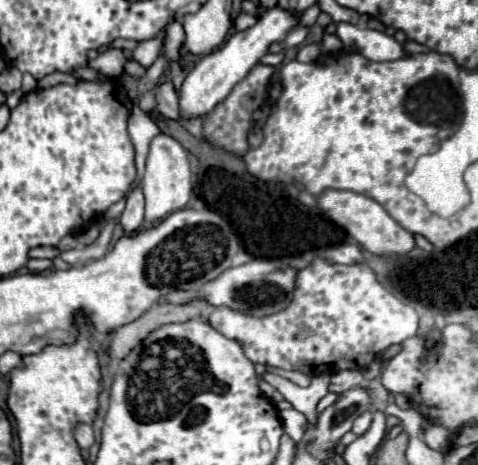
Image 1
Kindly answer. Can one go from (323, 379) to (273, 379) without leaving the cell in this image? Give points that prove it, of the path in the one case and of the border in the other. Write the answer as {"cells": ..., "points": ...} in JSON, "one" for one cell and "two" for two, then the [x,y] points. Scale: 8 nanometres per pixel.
{"cells":"one","points":[[306,393]]}

